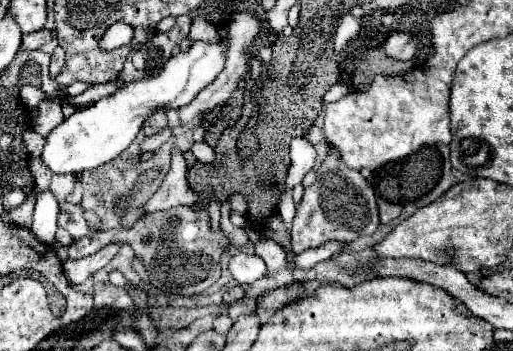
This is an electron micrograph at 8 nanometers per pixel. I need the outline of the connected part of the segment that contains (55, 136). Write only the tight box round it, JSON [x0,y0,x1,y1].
[42,29,226,175]

